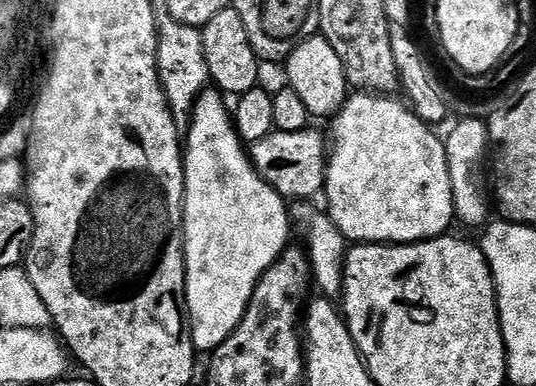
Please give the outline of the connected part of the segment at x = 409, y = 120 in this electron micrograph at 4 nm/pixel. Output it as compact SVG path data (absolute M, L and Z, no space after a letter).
M357 91L341 106L340 113L332 118L333 137L331 133L331 152L327 157L325 171L325 188L323 197L329 200L327 214L334 221L335 227L344 235L349 243L368 243L371 245L412 245L414 241L429 241L432 237L440 237L450 232L449 224L454 224L451 172L448 171L447 151L445 141L437 138L430 126L424 123L414 113L412 108L407 107L404 100L396 101L393 95L378 95L368 91Z

